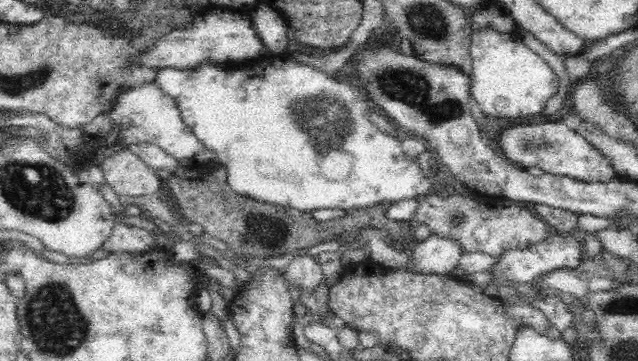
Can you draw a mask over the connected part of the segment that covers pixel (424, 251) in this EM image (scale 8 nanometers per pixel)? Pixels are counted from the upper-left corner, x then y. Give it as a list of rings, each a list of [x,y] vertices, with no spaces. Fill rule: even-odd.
[[[433,234],[422,242],[410,241],[407,249],[411,256],[409,270],[405,271],[426,275],[452,274],[457,270],[459,258],[464,253],[459,241]]]

